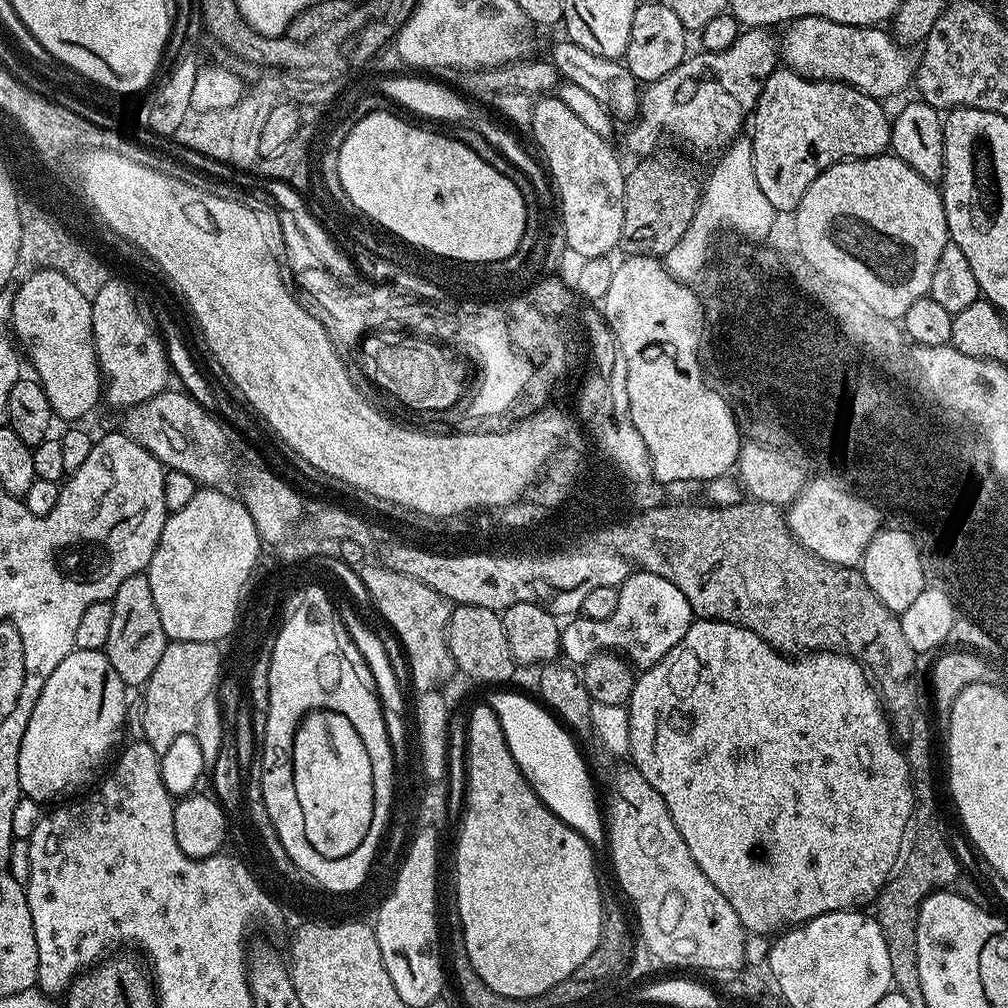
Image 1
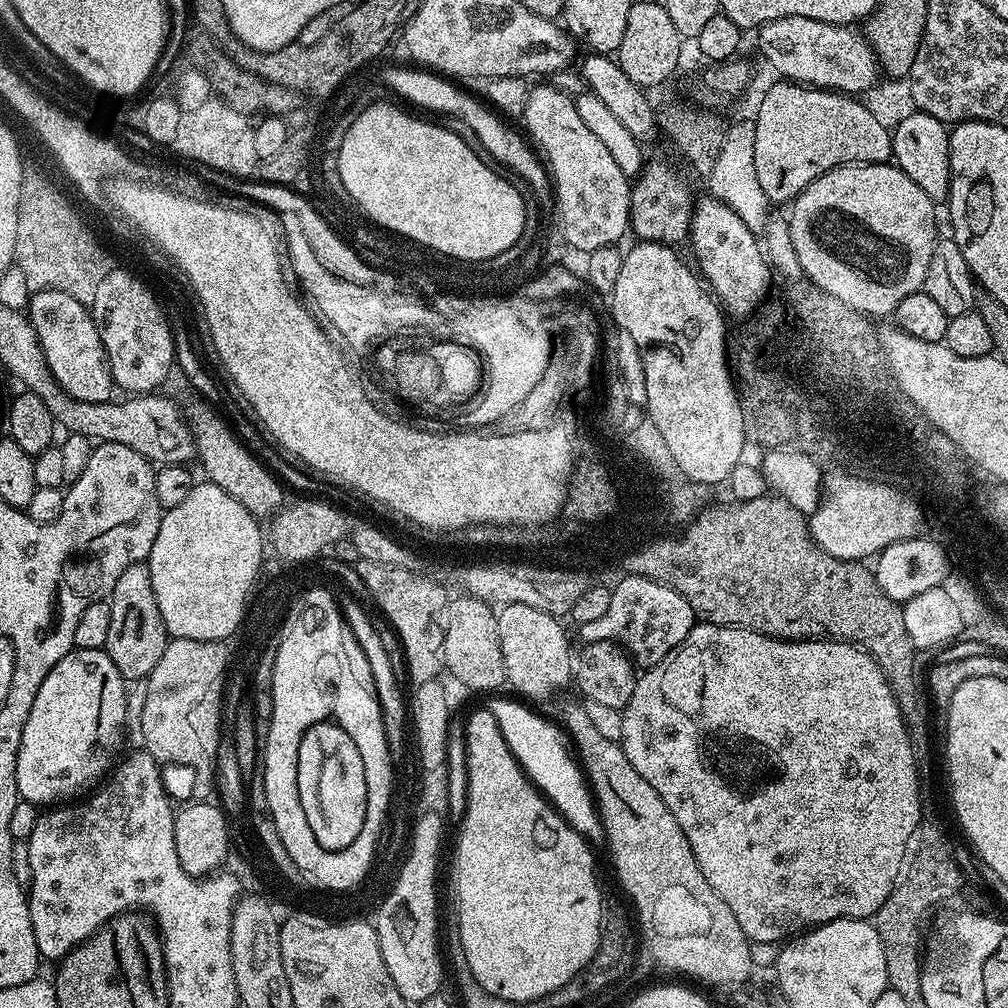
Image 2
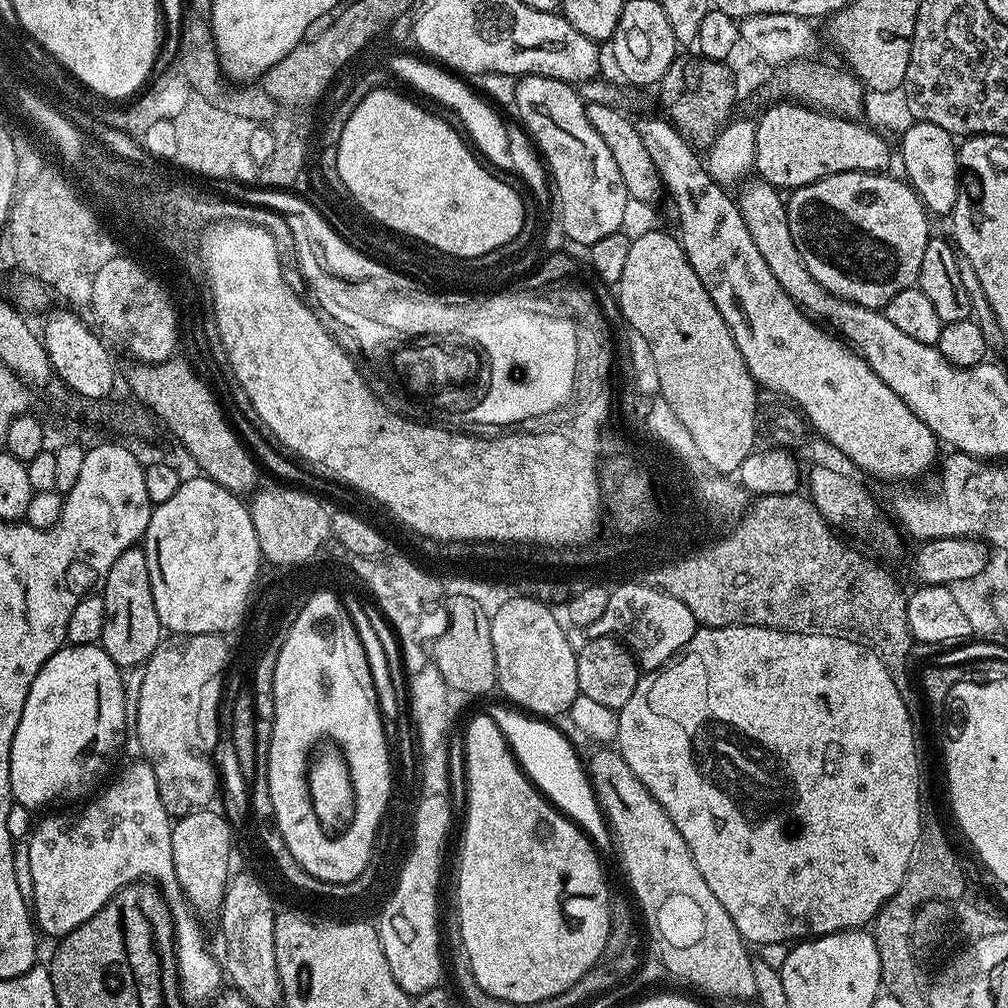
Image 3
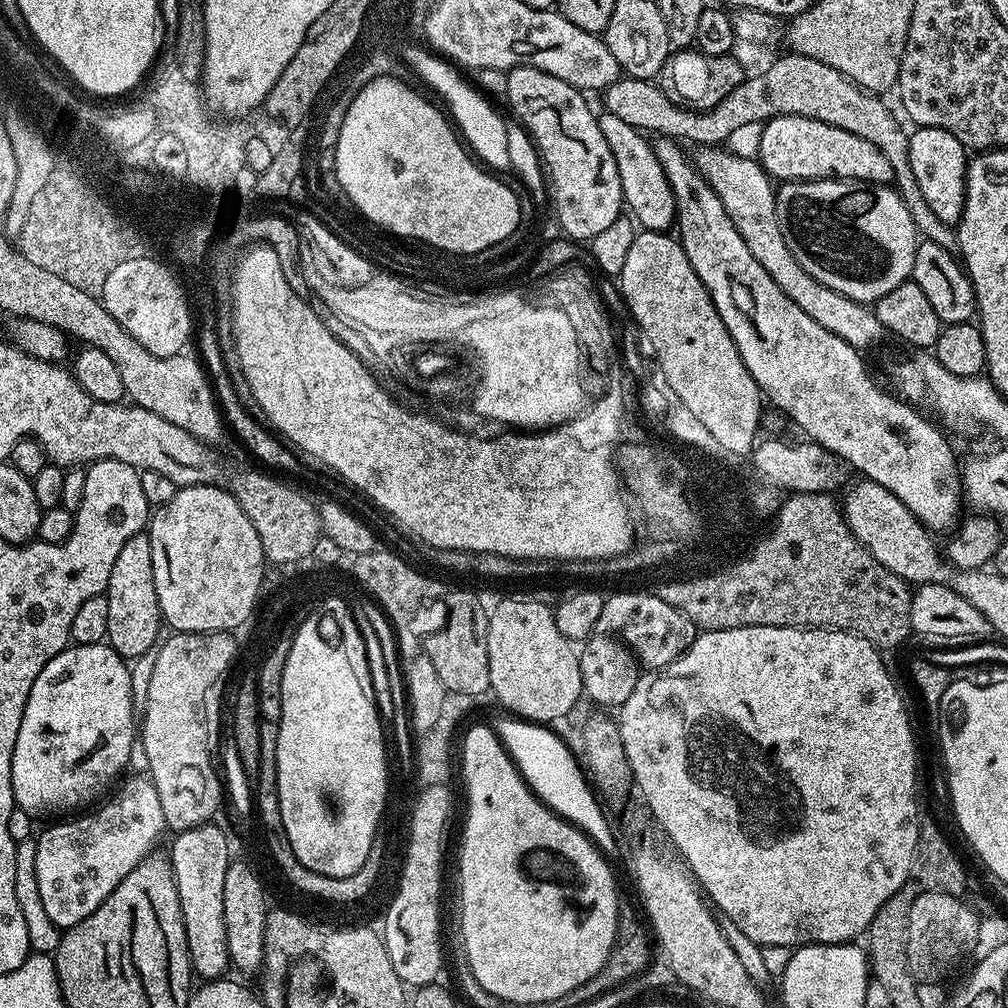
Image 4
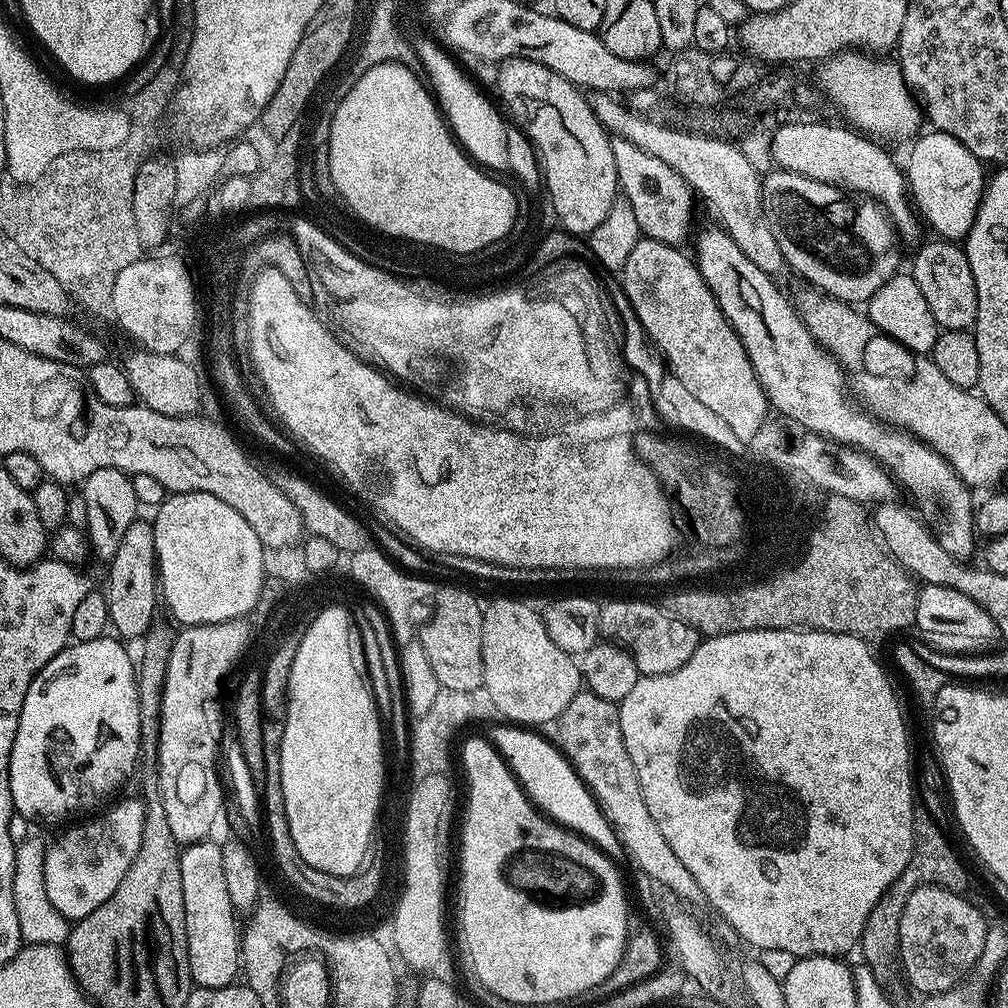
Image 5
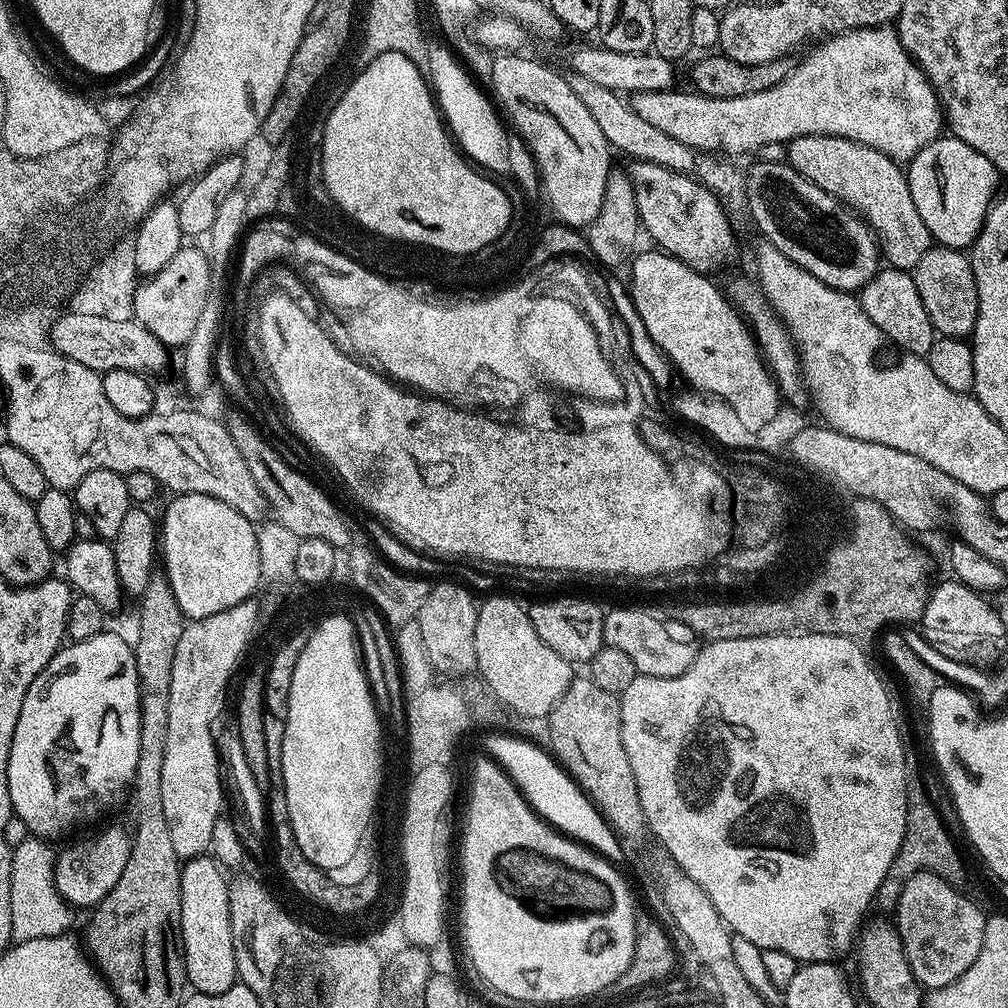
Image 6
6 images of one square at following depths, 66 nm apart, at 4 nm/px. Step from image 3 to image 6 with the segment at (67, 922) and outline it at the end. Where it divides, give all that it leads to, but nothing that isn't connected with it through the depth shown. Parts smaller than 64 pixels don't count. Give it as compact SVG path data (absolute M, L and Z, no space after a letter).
M104 828L97 836L88 836L77 844L61 851L56 858L56 889L58 894L73 909L91 910L114 890L114 882L122 878L122 870L126 870L126 858L130 858L132 837L129 829Z

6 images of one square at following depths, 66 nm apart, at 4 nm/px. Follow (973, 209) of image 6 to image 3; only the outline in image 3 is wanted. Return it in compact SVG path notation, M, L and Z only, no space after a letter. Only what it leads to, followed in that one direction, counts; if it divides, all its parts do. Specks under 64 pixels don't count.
M915 121L909 126L909 129L899 137L900 152L898 148L898 160L904 163L903 175L907 183L911 184L913 190L920 195L920 200L929 213L947 217L952 208L956 205L956 195L960 185L960 163L956 157L957 141L942 126L934 126L934 122Z

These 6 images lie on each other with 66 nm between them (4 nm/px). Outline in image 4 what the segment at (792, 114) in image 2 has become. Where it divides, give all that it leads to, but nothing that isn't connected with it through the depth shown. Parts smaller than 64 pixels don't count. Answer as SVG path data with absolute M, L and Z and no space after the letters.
M778 116L764 124L758 163L776 182L863 180L888 184L893 179L890 162L873 142L838 126L800 116Z

